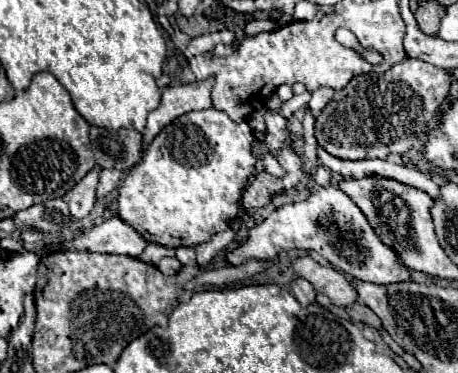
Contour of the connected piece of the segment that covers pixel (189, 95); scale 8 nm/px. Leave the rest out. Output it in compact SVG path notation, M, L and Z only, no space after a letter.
M213 79L191 83L187 87L181 87L181 85L165 87L161 105L149 113L149 119L143 131L143 145L149 145L153 137L179 115L197 111L197 109L209 109L211 107L211 85L213 85Z

